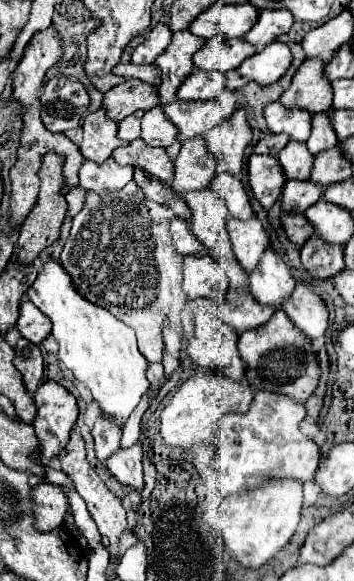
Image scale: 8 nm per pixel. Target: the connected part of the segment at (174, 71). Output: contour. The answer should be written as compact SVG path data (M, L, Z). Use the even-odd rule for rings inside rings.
M189 31L173 33L171 45L165 49L163 55L155 59L155 65L161 69L163 83L157 89L159 105L169 105L177 101L177 91L181 83L193 73L193 61L191 57L199 47L203 47L203 39L195 37Z

